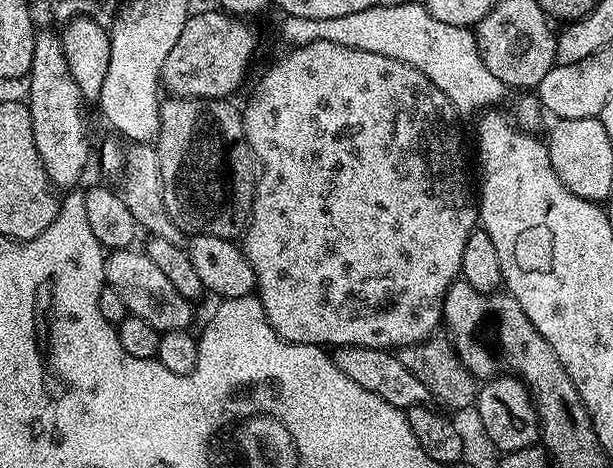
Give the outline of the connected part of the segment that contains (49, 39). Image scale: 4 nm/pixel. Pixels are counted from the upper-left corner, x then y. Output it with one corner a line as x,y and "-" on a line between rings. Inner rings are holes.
37,31
34,62
26,83
26,103
34,126
34,146
38,146
42,166
57,189
75,189
88,168
88,120
84,117
86,101
74,82
63,53
63,42
56,32

